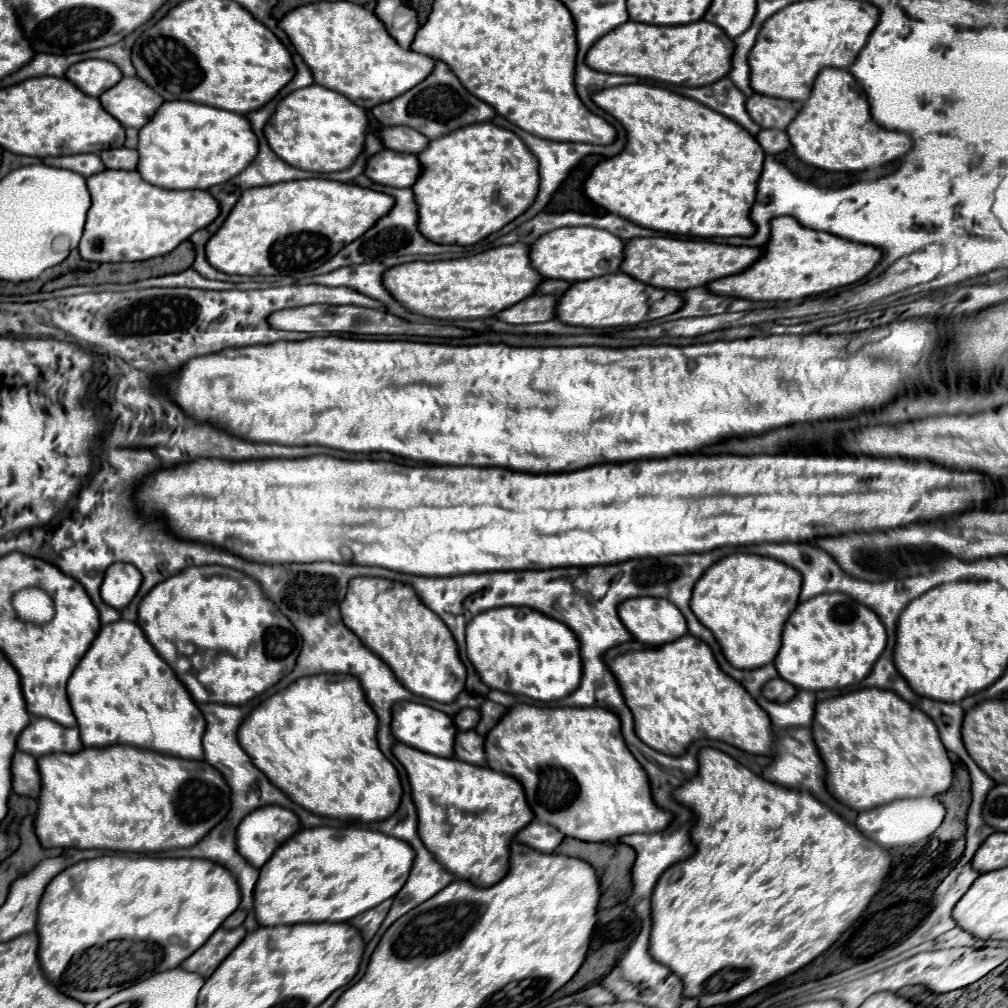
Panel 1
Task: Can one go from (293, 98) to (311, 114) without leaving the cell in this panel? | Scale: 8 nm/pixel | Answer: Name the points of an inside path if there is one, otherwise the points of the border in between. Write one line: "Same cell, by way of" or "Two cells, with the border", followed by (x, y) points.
Same cell, by way of (302, 105)

